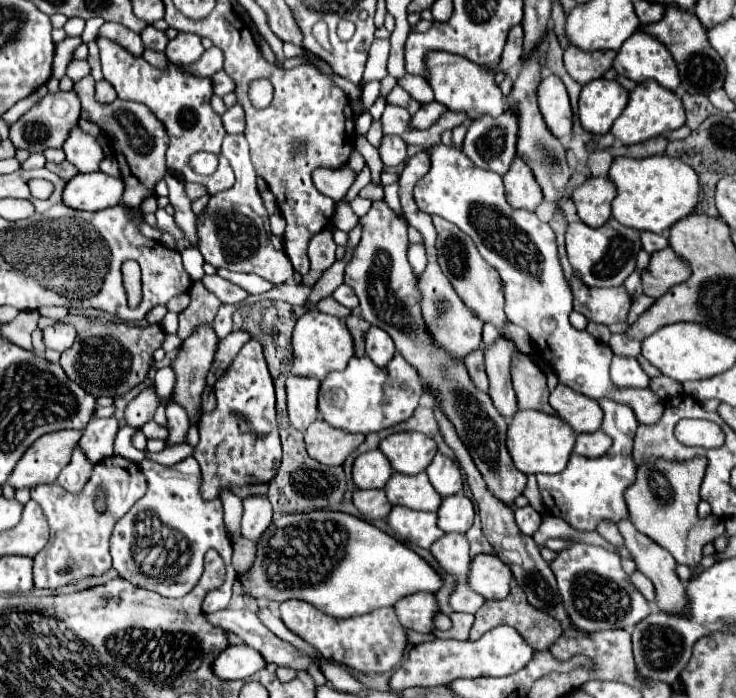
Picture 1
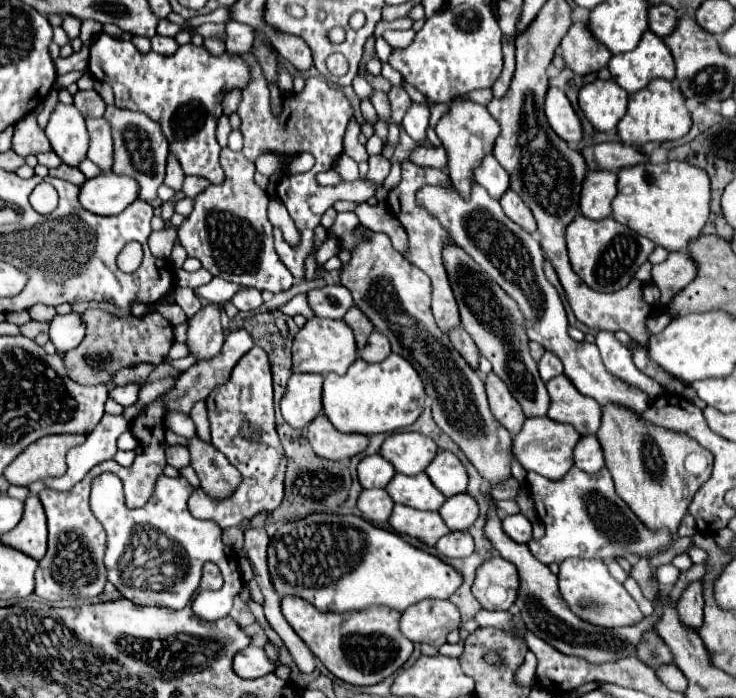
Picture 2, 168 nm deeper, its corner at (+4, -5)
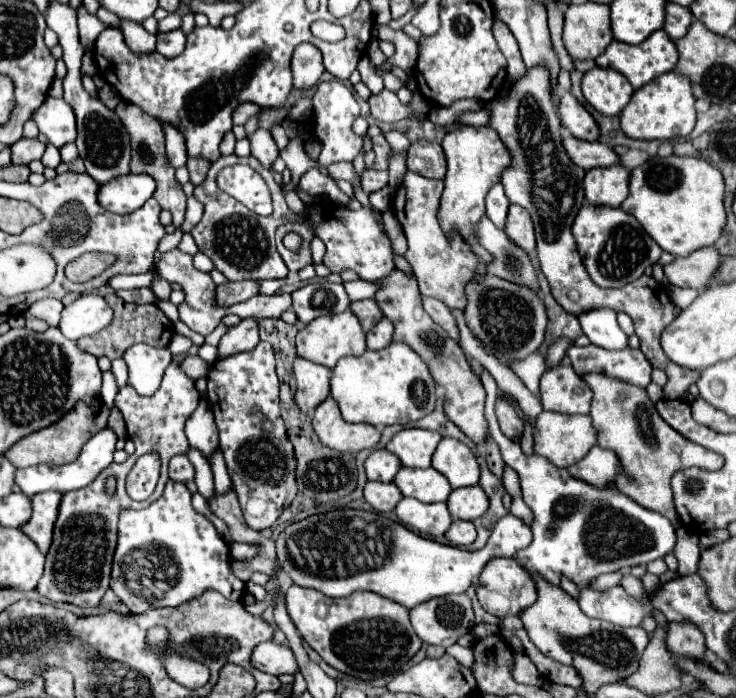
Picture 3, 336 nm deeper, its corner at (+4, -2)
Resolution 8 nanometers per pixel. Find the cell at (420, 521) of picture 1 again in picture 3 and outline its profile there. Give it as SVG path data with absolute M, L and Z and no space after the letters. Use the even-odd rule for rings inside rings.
M402 498L396 506L400 524L418 532L420 536L444 536L452 524L446 504L424 504L416 498Z

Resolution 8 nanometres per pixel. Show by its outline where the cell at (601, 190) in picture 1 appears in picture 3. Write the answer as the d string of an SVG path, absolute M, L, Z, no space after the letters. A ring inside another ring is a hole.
M616 164L610 168L592 168L584 178L586 200L592 206L620 208L622 200L628 196L630 170Z

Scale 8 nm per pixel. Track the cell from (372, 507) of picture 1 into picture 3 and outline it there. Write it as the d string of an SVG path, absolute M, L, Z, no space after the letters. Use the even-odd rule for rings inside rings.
M366 482L364 498L376 512L392 512L396 504L402 500L400 490L396 484L382 484L382 482Z

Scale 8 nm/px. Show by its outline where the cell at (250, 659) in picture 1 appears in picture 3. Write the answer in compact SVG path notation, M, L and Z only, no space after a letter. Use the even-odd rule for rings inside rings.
M260 642L252 650L252 666L274 676L298 672L298 664L292 650L288 646L280 646L274 642Z

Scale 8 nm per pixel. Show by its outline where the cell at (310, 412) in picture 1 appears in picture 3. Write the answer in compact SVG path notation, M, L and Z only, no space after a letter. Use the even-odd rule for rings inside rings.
M294 360L294 376L296 376L296 406L302 412L312 412L330 396L330 370L320 364L312 364L308 360Z

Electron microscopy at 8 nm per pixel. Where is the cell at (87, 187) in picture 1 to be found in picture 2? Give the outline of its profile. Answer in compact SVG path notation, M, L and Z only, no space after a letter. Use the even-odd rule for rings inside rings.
M104 173L82 185L80 203L96 215L120 215L138 199L140 187L132 177Z

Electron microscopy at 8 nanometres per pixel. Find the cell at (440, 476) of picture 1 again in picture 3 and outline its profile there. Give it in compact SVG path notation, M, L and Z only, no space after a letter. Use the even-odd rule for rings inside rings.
M444 438L432 458L432 468L440 470L452 488L474 486L480 478L480 468L468 446L454 438Z

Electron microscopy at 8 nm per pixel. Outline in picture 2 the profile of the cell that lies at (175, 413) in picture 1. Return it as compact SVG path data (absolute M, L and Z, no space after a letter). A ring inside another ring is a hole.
M170 445L166 451L166 459L168 459L168 465L176 469L184 469L190 465L190 453L186 447L180 447L180 445Z

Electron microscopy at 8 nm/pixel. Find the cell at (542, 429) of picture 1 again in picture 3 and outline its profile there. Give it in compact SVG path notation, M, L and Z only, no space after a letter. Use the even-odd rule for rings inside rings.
M540 412L534 422L532 436L534 436L534 454L550 460L552 464L556 464L556 468L568 468L576 464L596 444L596 432L592 428L590 416L566 416L556 412Z

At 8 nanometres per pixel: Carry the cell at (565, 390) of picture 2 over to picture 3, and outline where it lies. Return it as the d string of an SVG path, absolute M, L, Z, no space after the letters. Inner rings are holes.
M568 362L550 368L540 378L540 400L544 410L560 414L588 414L592 390L576 376Z

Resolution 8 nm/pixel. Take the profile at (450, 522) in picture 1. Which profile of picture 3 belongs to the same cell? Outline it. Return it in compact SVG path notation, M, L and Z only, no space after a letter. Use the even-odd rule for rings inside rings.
M480 486L452 490L446 500L448 510L458 520L476 520L488 508L488 498Z

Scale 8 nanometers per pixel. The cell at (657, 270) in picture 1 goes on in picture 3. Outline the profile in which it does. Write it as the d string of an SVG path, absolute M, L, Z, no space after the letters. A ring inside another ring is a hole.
M700 248L690 256L676 258L664 266L664 276L670 284L680 288L706 288L714 270L720 264L720 254L716 248Z

